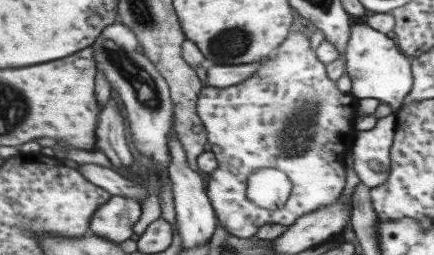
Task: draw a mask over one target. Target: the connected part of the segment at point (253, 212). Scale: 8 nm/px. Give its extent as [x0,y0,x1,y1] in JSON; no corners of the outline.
[198,32,358,237]

